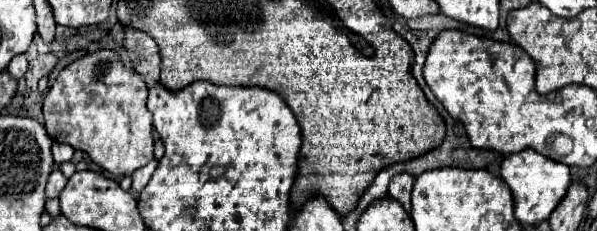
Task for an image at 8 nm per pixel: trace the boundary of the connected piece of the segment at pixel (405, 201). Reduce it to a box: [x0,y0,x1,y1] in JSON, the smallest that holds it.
[389,173,413,211]

